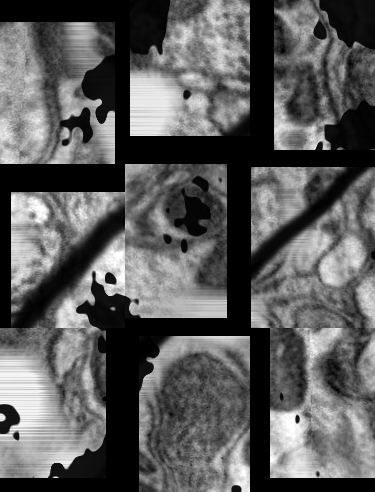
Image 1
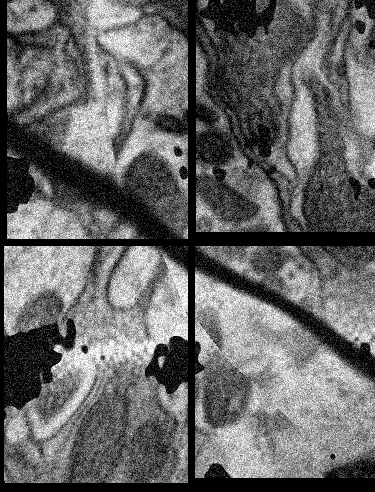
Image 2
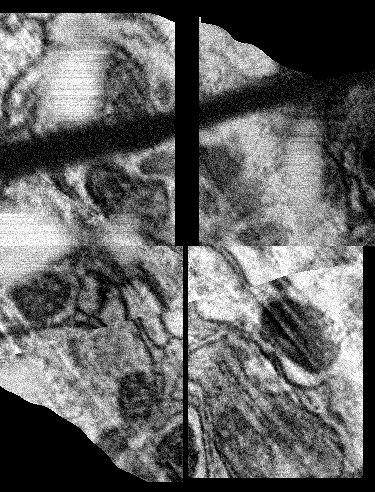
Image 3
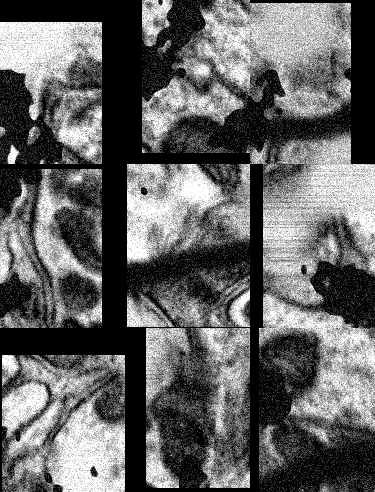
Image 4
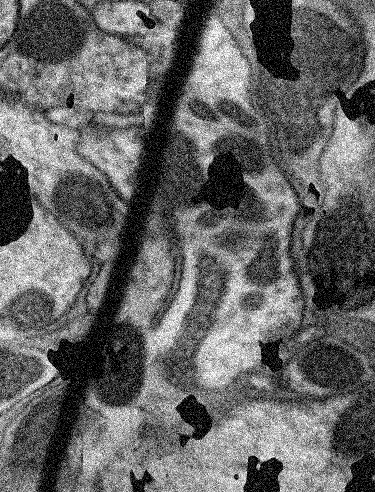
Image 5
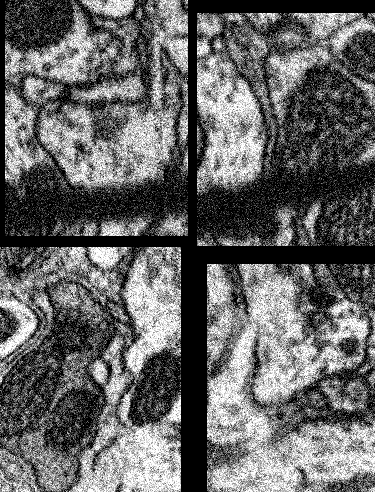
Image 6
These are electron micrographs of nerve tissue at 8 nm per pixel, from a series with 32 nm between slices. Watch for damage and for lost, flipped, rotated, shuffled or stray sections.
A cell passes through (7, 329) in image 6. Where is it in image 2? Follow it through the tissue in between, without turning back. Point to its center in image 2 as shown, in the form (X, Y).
(53, 389)

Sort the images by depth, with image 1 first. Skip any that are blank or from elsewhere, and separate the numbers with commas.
1, 5, 3, 4, 2, 6

